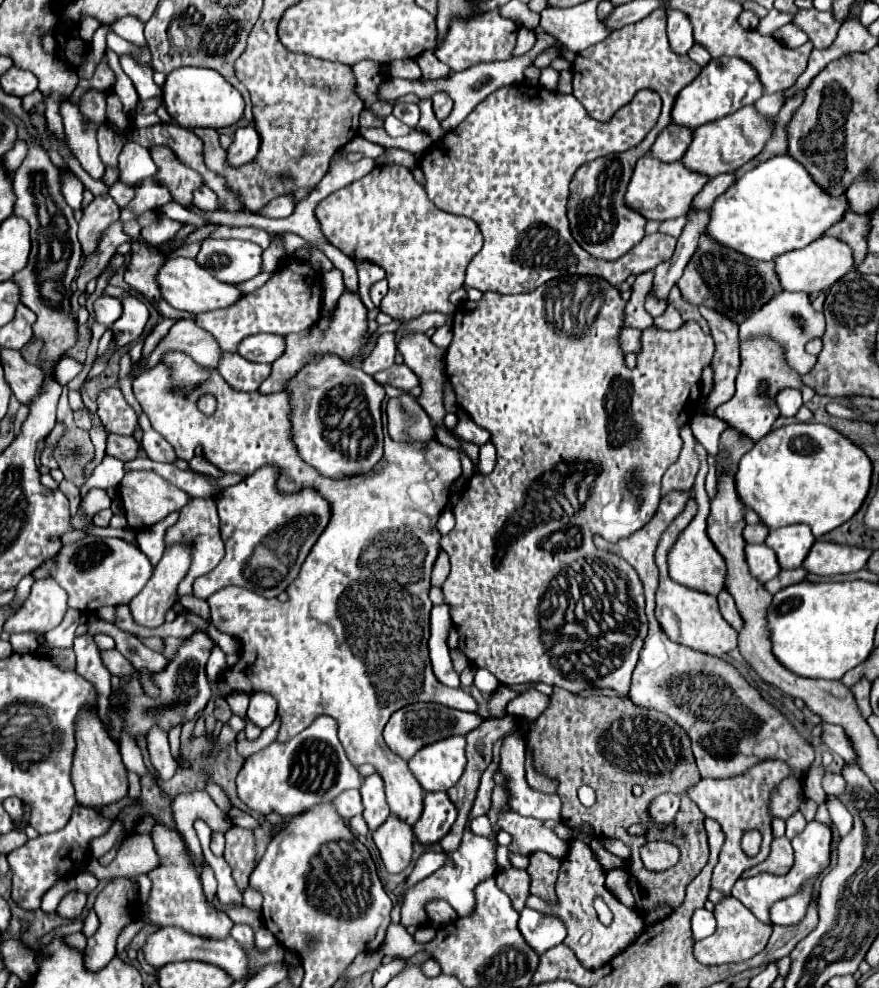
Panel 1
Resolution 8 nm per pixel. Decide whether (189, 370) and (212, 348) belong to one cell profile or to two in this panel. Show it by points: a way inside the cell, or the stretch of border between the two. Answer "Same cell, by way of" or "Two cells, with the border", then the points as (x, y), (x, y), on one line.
Two cells, with the border (161, 363), (161, 361), (164, 359), (164, 356), (168, 355), (168, 352), (176, 351), (191, 356), (194, 362), (197, 362), (199, 365), (205, 367)

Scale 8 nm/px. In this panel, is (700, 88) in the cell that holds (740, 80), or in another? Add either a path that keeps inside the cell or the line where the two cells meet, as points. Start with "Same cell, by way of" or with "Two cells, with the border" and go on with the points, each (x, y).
Same cell, by way of (721, 89)

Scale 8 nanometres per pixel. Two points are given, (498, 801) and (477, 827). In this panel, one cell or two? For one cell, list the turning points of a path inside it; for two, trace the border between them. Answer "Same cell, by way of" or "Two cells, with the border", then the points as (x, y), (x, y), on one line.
Two cells, with the border (488, 815), (490, 817), (492, 826), (494, 827), (495, 833), (497, 833)

